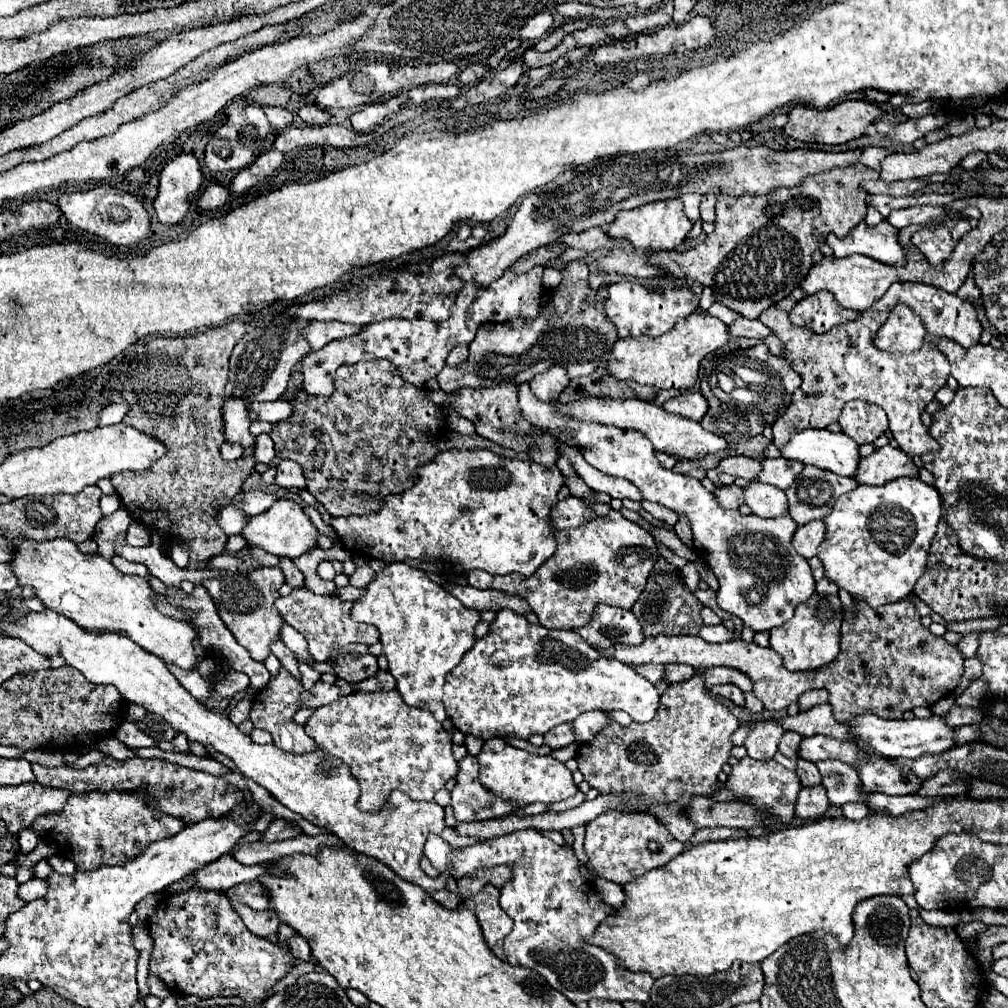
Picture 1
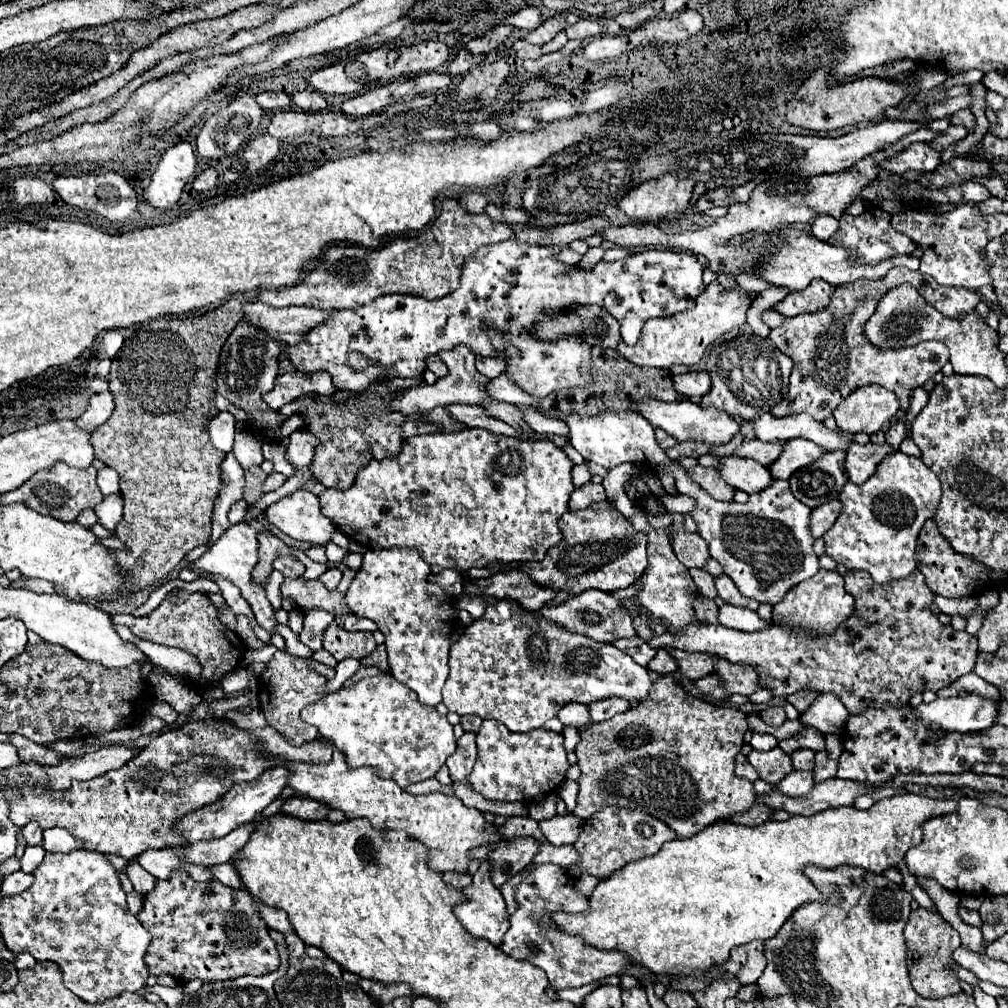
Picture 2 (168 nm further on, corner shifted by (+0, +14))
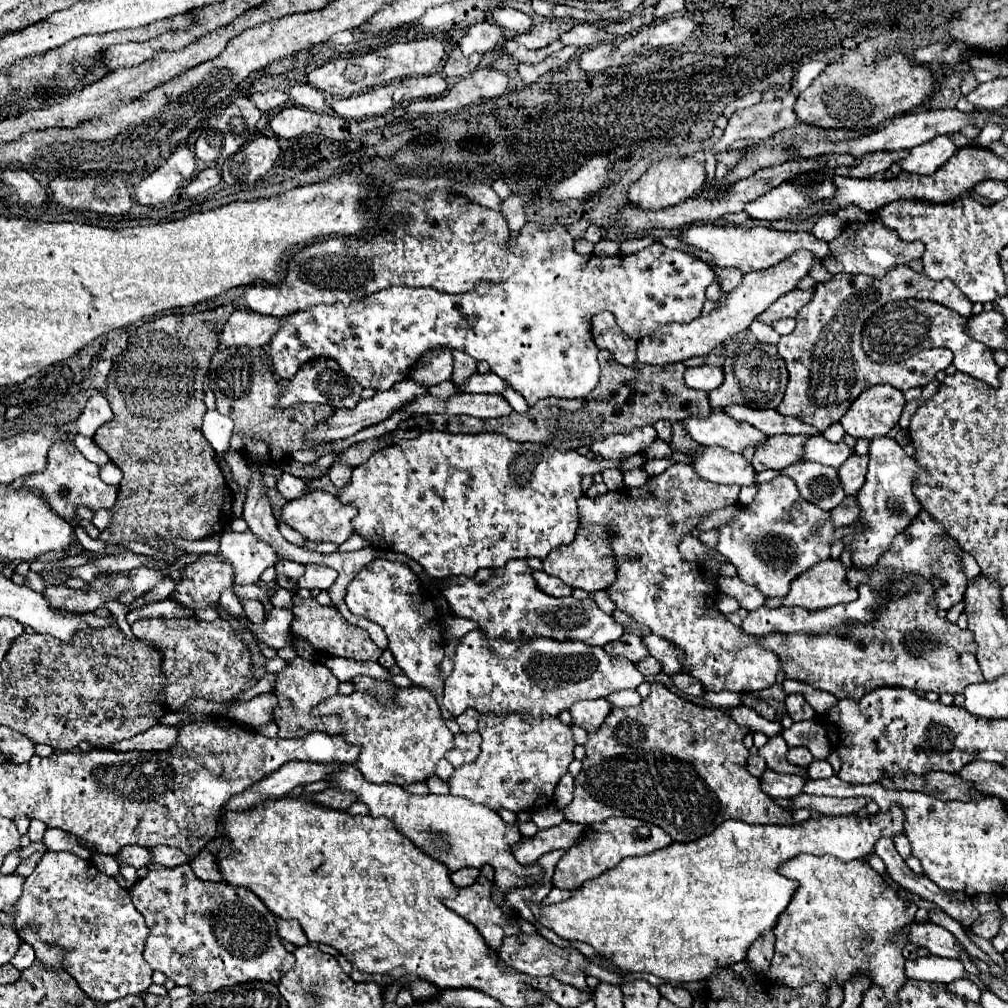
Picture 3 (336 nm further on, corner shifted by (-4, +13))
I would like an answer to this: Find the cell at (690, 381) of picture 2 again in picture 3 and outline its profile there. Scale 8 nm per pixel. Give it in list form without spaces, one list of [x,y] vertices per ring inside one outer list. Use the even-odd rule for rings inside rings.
[[[702,365],[702,367],[694,367],[694,369],[686,369],[684,381],[690,389],[700,389],[700,391],[710,393],[724,381],[724,373],[720,367]]]

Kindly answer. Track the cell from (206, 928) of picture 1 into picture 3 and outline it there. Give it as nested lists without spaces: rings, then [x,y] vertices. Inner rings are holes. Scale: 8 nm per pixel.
[[[152,863],[148,869],[148,875],[136,881],[130,895],[150,929],[144,959],[154,971],[162,971],[176,985],[188,985],[196,993],[206,993],[246,981],[278,983],[282,973],[294,967],[294,955],[290,957],[276,933],[276,917],[252,891],[232,887],[228,883],[202,881],[194,875],[188,863],[178,867],[162,867],[158,863]]]

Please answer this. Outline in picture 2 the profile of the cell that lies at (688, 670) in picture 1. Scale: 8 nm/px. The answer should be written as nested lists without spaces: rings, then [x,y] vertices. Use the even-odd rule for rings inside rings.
[[[660,648],[660,650],[656,652],[656,656],[648,662],[648,670],[658,672],[658,674],[670,674],[670,672],[676,672],[676,660],[674,660],[664,648]]]

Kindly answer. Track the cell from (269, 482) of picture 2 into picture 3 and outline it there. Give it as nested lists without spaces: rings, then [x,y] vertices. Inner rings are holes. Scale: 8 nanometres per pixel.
[[[282,473],[282,477],[278,479],[276,487],[278,487],[278,491],[284,495],[286,501],[288,501],[288,499],[296,499],[296,497],[300,497],[302,493],[308,491],[308,489],[306,489],[306,483],[304,483],[302,479],[290,475],[290,473]]]

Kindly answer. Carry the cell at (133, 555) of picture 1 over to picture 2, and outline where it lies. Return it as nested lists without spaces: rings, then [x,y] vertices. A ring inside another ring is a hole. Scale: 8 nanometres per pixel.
[[[244,522],[234,524],[234,526],[230,526],[230,528],[218,538],[218,542],[216,542],[206,554],[202,554],[194,564],[196,564],[196,568],[200,568],[200,570],[206,572],[206,574],[222,576],[222,578],[230,580],[230,582],[240,590],[242,598],[250,604],[250,608],[252,608],[252,612],[254,612],[254,616],[256,616],[256,622],[258,622],[264,630],[274,632],[274,628],[278,626],[278,622],[274,620],[274,608],[272,608],[272,604],[268,602],[264,588],[258,586],[258,584],[252,580],[252,568],[254,568],[256,562],[258,562],[258,538],[256,538],[256,536],[258,536],[258,532],[256,532],[252,526],[246,526]]]

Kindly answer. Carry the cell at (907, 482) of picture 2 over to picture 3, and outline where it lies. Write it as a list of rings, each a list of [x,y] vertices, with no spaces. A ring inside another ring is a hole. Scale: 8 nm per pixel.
[[[878,437],[870,443],[870,463],[866,473],[866,483],[858,491],[856,499],[860,505],[860,517],[852,525],[852,531],[844,535],[844,551],[852,555],[856,569],[876,567],[878,559],[892,547],[898,533],[912,525],[914,517],[922,511],[918,497],[914,495],[914,477],[922,467],[914,457],[908,457],[904,449],[890,437]]]

